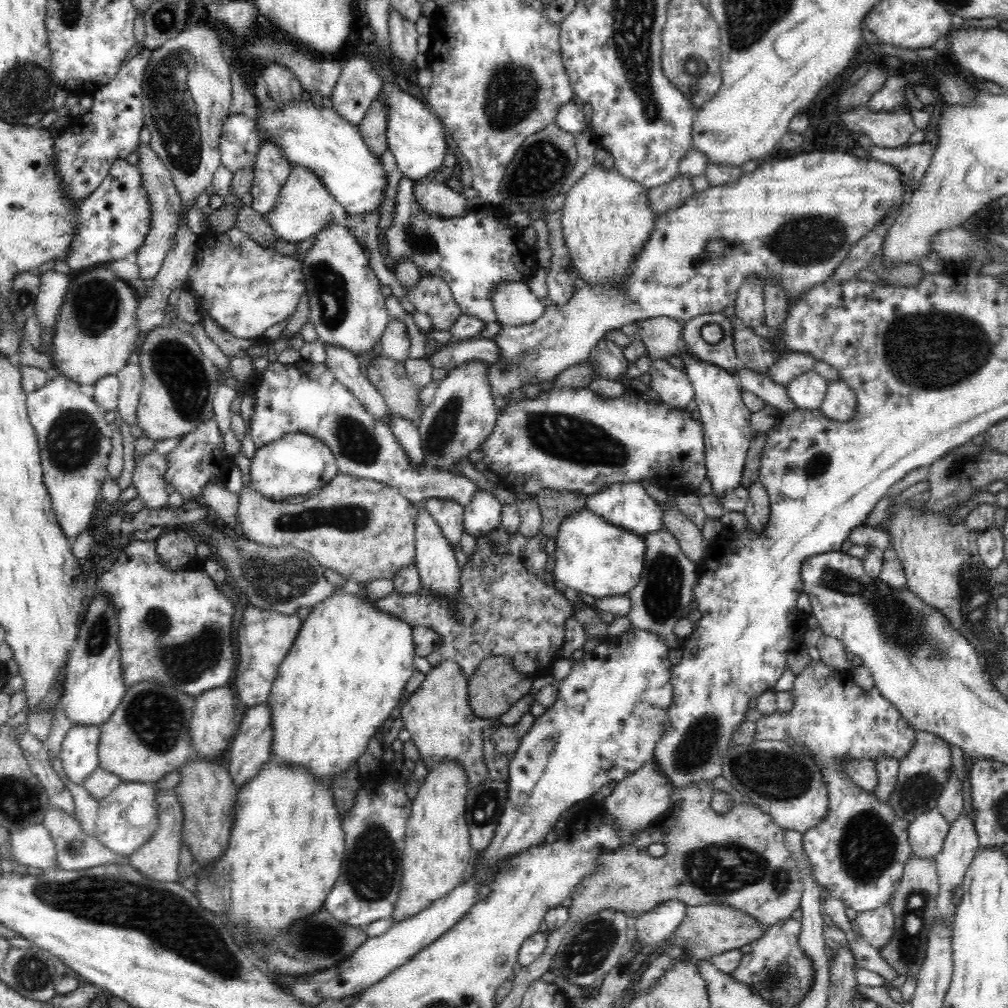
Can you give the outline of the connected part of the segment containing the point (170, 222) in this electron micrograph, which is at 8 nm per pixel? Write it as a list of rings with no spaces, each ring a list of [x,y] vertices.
[[[138,142],[136,146],[138,160],[136,167],[140,171],[142,177],[143,188],[147,192],[150,199],[151,208],[151,224],[149,234],[138,250],[135,262],[140,267],[140,276],[146,283],[156,278],[162,270],[162,264],[170,251],[172,240],[176,230],[179,228],[179,216],[181,214],[181,201],[178,191],[175,188],[173,178],[170,171],[166,168],[163,160],[152,150],[151,145],[148,143]]]

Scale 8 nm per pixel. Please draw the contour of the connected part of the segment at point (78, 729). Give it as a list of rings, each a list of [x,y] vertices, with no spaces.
[[[72,725],[68,730],[59,758],[70,782],[82,784],[84,778],[99,766],[98,746],[101,734],[100,725]]]

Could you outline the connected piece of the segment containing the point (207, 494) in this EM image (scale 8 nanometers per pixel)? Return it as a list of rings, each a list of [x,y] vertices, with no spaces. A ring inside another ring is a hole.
[[[222,480],[208,482],[202,488],[199,502],[206,504],[214,512],[219,513],[219,521],[223,525],[228,524],[232,526],[234,524],[234,516],[236,516],[239,498],[226,489]]]

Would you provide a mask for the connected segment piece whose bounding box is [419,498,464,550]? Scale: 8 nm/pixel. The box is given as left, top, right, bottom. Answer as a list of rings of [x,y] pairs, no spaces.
[[[428,499],[419,503],[422,509],[426,509],[428,514],[434,518],[436,525],[442,530],[442,535],[446,536],[452,549],[460,547],[460,539],[464,531],[463,508],[448,499]]]

